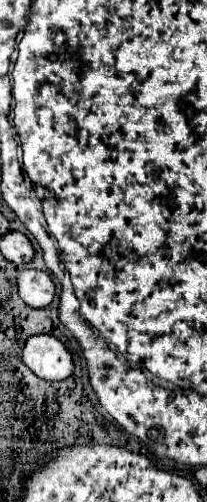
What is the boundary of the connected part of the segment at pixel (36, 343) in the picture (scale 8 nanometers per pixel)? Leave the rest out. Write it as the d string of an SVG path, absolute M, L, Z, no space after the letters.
M33 334L21 350L23 362L43 380L63 380L73 374L69 350L51 334Z

